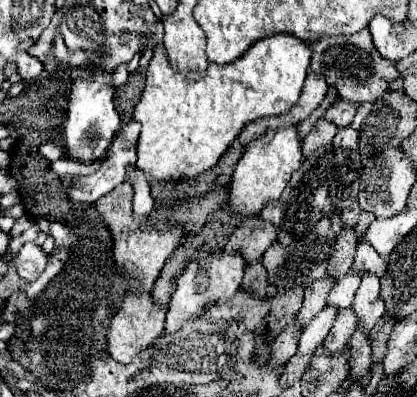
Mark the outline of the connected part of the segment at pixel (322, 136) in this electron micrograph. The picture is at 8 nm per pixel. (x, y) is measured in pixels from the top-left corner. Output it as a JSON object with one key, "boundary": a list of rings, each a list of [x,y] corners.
{"boundary":[[[320,118],[320,120],[316,122],[314,130],[302,140],[302,154],[304,154],[304,158],[310,156],[314,150],[330,144],[332,138],[336,136],[336,132],[338,132],[338,128],[336,128],[332,122]]]}

